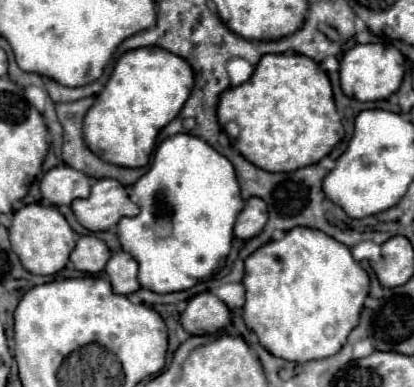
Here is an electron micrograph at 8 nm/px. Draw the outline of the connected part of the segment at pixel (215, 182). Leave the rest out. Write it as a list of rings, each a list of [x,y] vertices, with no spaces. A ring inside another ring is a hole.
[[[178,133],[164,139],[154,153],[150,171],[132,187],[130,199],[140,207],[140,213],[136,217],[120,219],[116,233],[122,249],[138,261],[138,281],[144,289],[154,293],[186,291],[198,281],[212,277],[226,261],[234,239],[234,221],[244,205],[244,199],[240,197],[232,163],[200,137]]]

